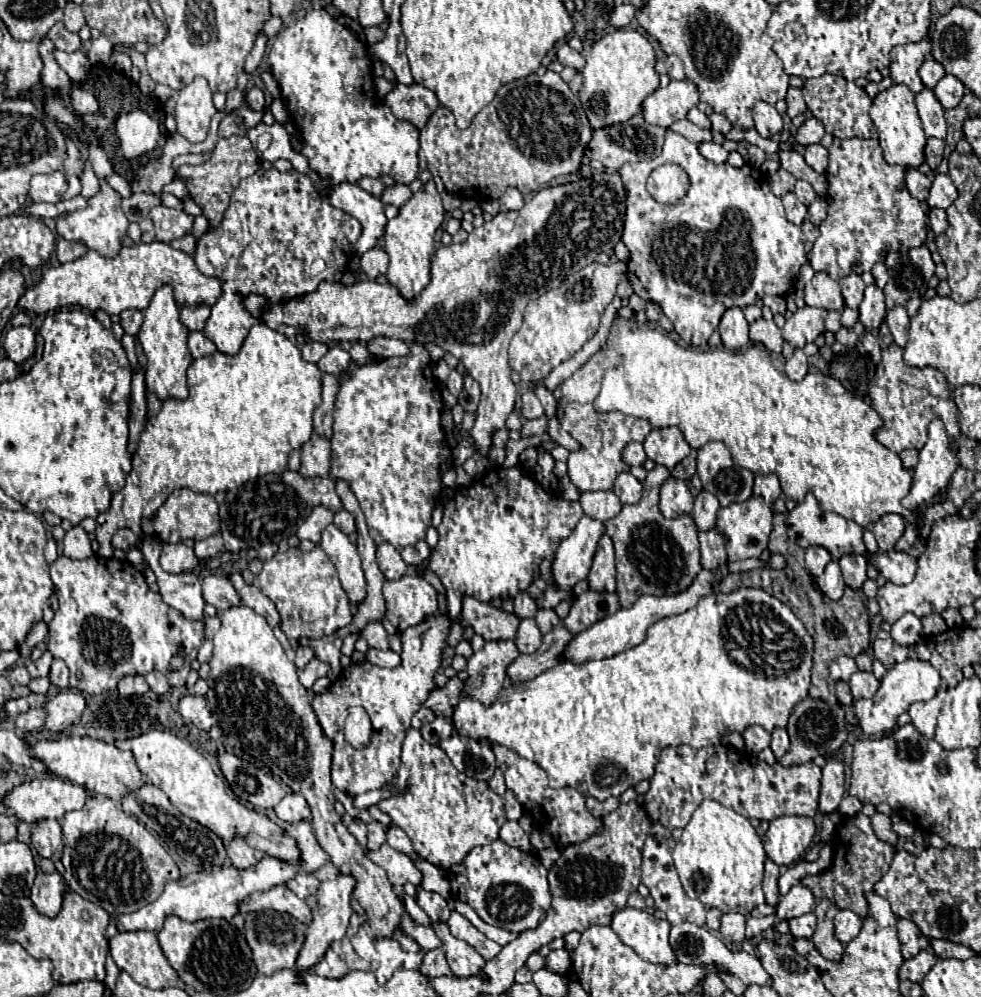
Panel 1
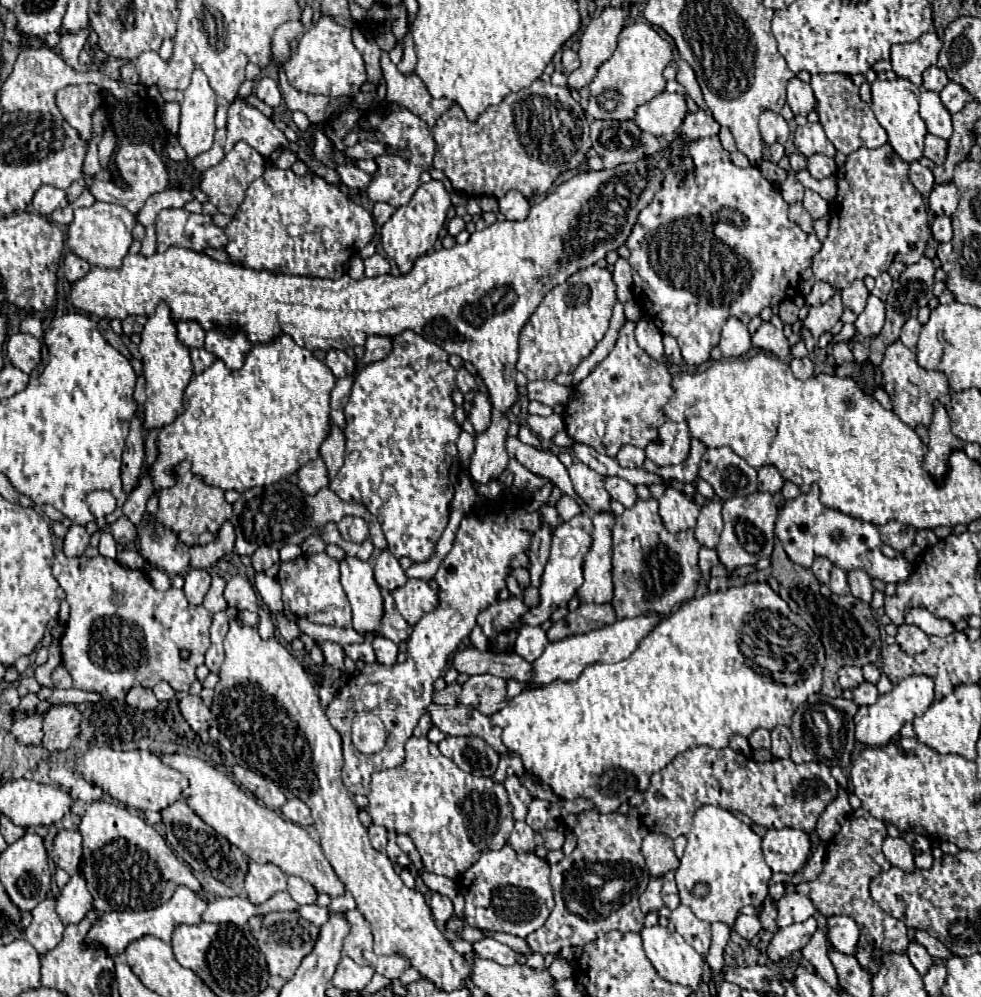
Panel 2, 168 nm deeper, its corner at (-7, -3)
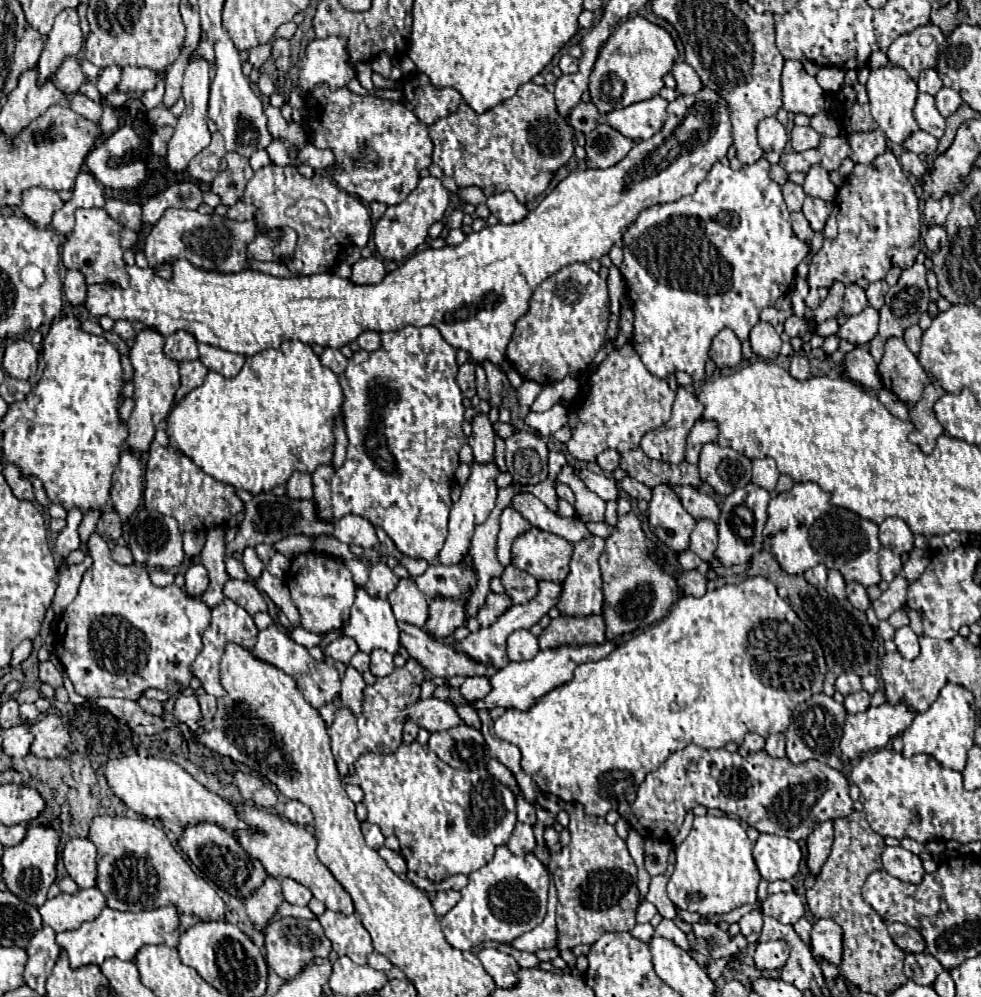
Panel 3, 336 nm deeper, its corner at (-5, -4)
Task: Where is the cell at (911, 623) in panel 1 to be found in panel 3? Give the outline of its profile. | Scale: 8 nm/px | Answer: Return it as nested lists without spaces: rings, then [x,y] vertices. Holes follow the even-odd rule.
[[[906,625],[906,627],[900,627],[894,635],[894,643],[900,651],[900,655],[908,661],[916,659],[920,655],[920,641],[918,641],[918,635]]]

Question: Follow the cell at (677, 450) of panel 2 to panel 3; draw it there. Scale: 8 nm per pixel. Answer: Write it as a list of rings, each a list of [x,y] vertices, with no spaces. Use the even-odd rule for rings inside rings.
[[[678,387],[672,419],[656,431],[648,431],[644,439],[640,441],[642,451],[656,461],[668,461],[668,463],[680,463],[685,459],[686,437],[694,423],[700,419],[700,407],[698,399],[690,393],[686,387]]]

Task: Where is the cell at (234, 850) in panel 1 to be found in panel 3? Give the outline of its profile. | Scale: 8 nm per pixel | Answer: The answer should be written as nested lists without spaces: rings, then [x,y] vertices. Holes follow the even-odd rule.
[[[266,877],[266,881],[260,887],[256,887],[250,897],[244,899],[244,905],[254,927],[262,931],[270,923],[272,915],[276,913],[282,901],[284,897],[282,897],[280,881],[276,877]]]

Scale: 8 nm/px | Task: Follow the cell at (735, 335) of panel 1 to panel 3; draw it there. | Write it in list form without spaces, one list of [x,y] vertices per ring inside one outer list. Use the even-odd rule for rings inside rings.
[[[724,327],[712,341],[710,357],[714,363],[722,367],[736,367],[742,361],[742,343],[736,337],[736,333],[728,327]]]

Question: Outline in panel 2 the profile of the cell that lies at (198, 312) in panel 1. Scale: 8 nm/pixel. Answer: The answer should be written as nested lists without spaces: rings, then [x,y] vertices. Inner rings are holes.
[[[178,322],[178,340],[186,348],[202,348],[204,346],[204,330],[200,328],[198,322]]]

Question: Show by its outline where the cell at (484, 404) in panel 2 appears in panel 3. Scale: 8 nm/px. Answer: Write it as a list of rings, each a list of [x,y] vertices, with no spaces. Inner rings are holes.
[[[478,413],[472,419],[472,435],[468,437],[468,445],[474,451],[474,461],[486,463],[494,459],[494,429],[486,413]]]

